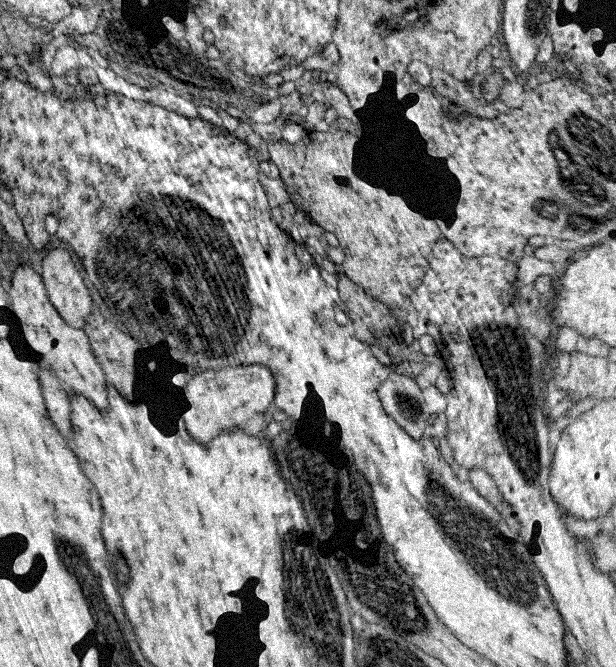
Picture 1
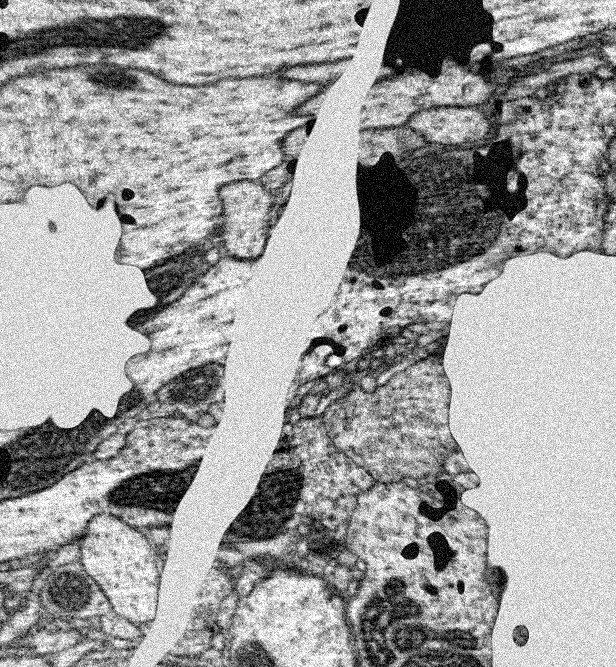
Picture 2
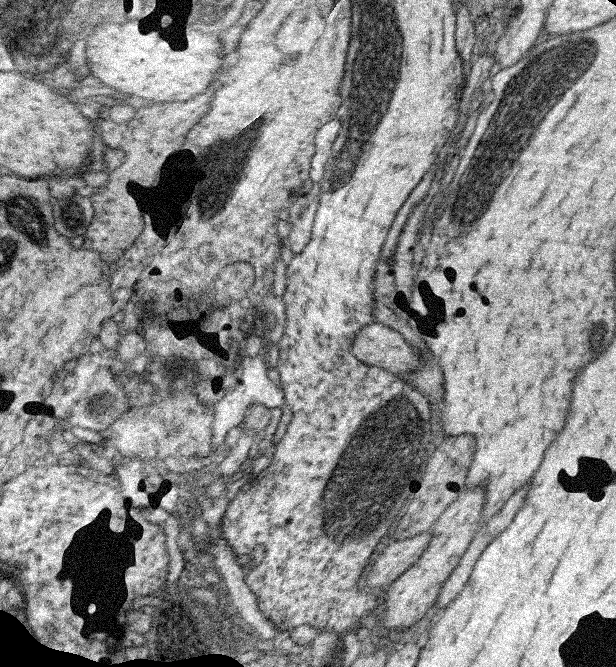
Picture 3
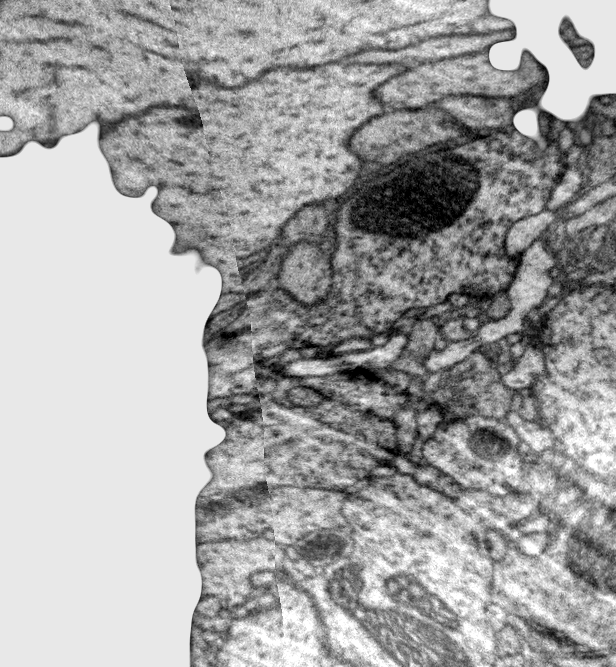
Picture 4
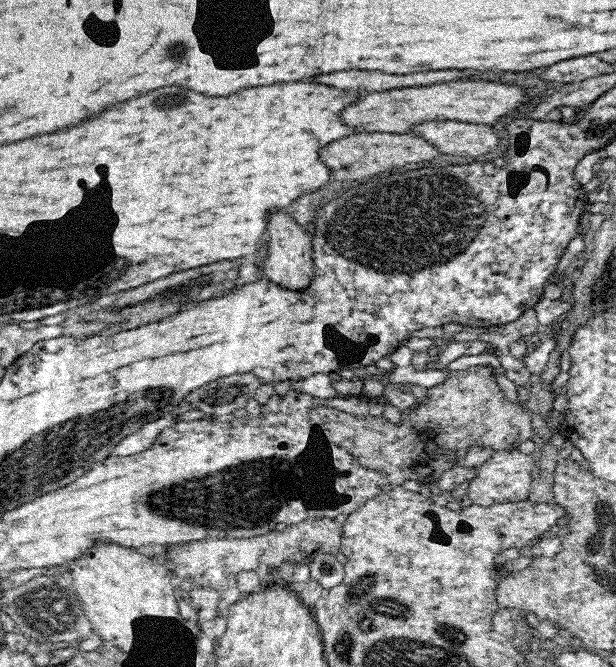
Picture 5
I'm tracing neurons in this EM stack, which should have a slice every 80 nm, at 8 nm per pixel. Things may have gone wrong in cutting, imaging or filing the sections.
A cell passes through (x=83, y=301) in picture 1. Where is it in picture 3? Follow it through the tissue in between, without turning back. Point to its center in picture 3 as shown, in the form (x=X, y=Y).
(x=398, y=556)

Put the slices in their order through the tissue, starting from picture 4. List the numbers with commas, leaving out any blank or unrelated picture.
4, 3, 5, 2, 1

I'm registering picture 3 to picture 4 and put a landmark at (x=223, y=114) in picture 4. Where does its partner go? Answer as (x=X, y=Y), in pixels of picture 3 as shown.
(x=553, y=358)

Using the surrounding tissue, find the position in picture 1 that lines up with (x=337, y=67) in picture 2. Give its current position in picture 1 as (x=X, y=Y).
(x=43, y=372)

